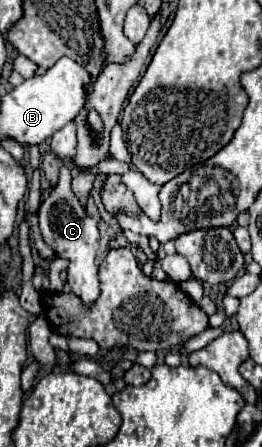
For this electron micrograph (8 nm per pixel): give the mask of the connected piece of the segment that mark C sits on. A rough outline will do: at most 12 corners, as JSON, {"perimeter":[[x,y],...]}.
{"perimeter":[[63,165],[39,205],[39,229],[67,259],[71,291],[99,297],[97,221],[71,189]]}

